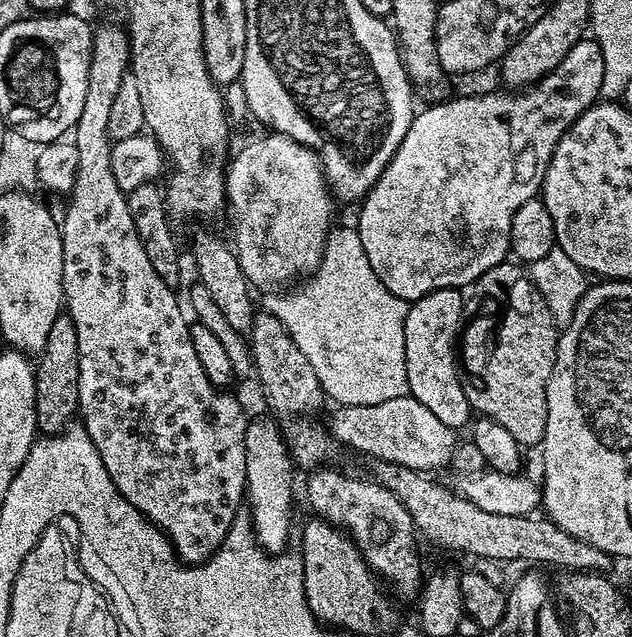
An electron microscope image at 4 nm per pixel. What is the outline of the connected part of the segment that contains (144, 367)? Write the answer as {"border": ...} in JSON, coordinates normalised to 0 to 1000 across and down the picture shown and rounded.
{"border":[[[165,39],[153,44],[146,55],[146,91],[142,93],[142,130],[136,137],[136,162],[130,168],[130,181],[123,181],[123,193],[117,204],[117,226],[122,234],[123,259],[120,286],[112,303],[106,305],[108,330],[98,334],[95,367],[98,369],[98,444],[101,446],[101,476],[106,496],[114,499],[117,520],[123,520],[123,644],[125,659],[142,683],[149,702],[155,702],[155,714],[161,714],[161,727],[187,771],[209,791],[225,810],[248,824],[261,837],[278,865],[280,874],[294,887],[320,887],[337,874],[353,856],[375,805],[381,801],[389,780],[389,670],[396,659],[394,650],[386,650],[380,630],[366,623],[366,615],[350,614],[332,601],[326,582],[320,582],[320,570],[313,570],[313,556],[307,553],[307,538],[297,524],[301,505],[288,498],[278,474],[280,462],[274,449],[264,447],[244,425],[231,392],[225,389],[225,375],[218,375],[218,363],[212,363],[212,344],[206,344],[203,306],[187,294],[180,281],[180,268],[174,262],[174,243],[179,223],[171,214],[174,199],[174,168],[180,168],[180,154],[187,151],[187,137],[193,137],[193,124],[204,119],[209,99],[209,75],[203,66],[201,50],[184,39]]]}

